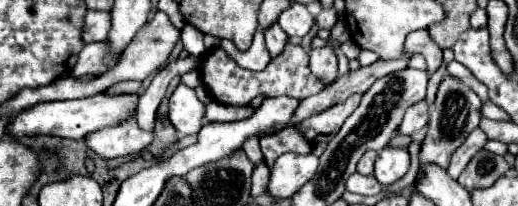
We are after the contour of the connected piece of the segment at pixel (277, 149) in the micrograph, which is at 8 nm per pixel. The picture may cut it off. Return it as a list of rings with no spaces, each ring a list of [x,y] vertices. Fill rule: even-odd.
[[[285,127],[285,129],[277,131],[277,133],[261,137],[261,151],[263,151],[267,167],[271,169],[279,155],[283,155],[287,151],[309,153],[311,143],[303,137],[301,131],[297,131],[297,127]]]

